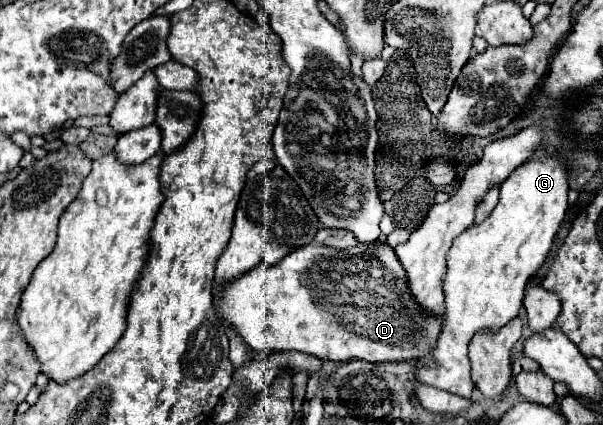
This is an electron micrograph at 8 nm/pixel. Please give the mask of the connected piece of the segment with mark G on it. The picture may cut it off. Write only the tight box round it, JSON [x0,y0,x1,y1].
[416,156,570,398]

